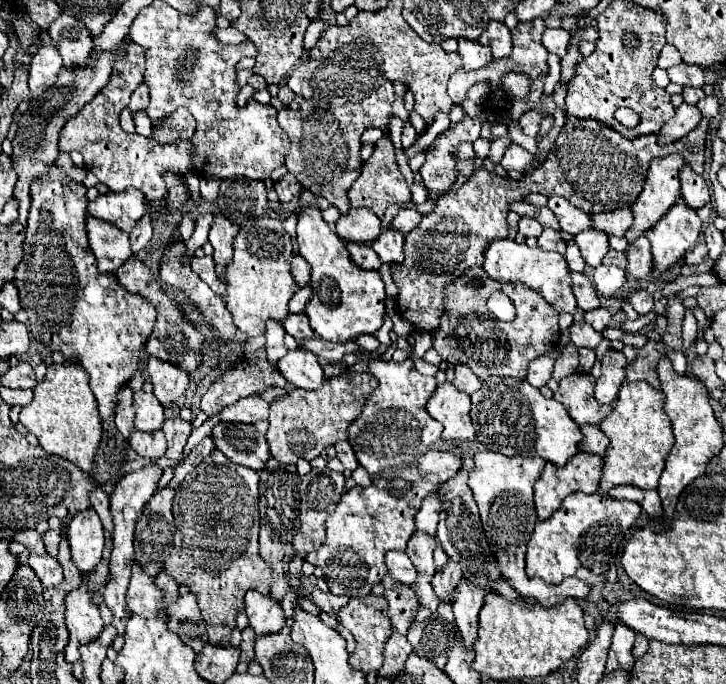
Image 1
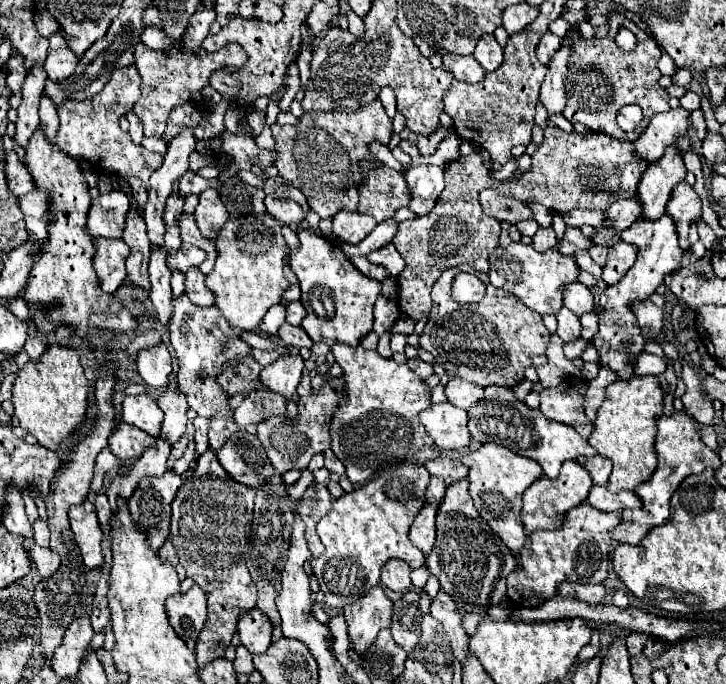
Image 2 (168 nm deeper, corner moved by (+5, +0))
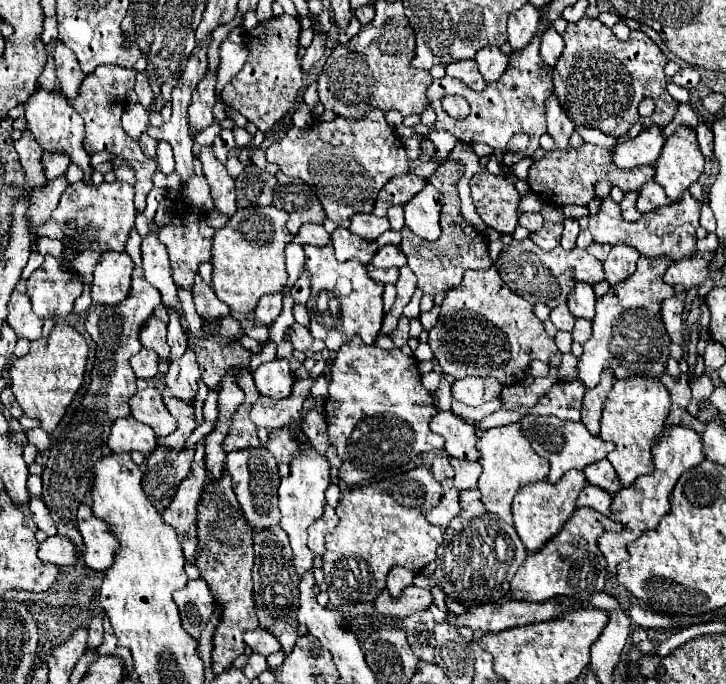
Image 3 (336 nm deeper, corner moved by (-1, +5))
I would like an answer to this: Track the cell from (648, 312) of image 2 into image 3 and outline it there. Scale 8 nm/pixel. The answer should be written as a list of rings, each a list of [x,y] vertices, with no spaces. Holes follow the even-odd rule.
[[[671,297],[671,299],[665,299],[661,303],[663,325],[665,325],[671,341],[677,343],[677,345],[683,345],[683,341],[685,341],[685,327],[683,327],[683,317],[681,315],[683,315],[683,301]]]

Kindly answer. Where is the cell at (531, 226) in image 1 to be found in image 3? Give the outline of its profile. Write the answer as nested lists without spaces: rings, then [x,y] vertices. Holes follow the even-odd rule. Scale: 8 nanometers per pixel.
[[[523,213],[519,217],[519,225],[523,225],[529,231],[539,231],[543,227],[543,217],[539,213]]]

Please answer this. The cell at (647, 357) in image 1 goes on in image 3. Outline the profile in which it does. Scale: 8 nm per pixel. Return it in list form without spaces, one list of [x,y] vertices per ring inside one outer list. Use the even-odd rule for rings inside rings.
[[[671,405],[671,411],[669,411],[669,417],[667,417],[665,425],[685,425],[685,427],[695,429],[697,433],[703,433],[703,423],[697,417],[689,415],[687,409],[681,409],[677,405]]]

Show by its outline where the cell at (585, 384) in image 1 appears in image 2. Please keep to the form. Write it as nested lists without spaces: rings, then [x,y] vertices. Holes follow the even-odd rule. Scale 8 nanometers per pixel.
[[[565,378],[559,386],[547,388],[541,392],[541,406],[545,418],[573,426],[583,438],[589,438],[593,432],[593,424],[583,412],[583,392],[585,380],[581,378]]]

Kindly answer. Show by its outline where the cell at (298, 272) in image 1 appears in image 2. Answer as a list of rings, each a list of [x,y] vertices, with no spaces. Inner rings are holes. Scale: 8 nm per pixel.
[[[285,266],[285,278],[289,280],[289,290],[285,292],[285,302],[295,302],[299,300],[301,292],[299,292],[299,284],[297,284],[297,276],[293,274],[293,270],[289,266]]]

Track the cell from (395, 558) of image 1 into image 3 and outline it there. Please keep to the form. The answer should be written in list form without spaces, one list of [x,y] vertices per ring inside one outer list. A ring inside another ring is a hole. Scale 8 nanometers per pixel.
[[[393,567],[389,571],[389,575],[387,575],[387,589],[389,589],[389,593],[393,597],[397,597],[403,587],[407,587],[407,585],[413,583],[413,577],[415,577],[413,571],[409,571],[405,567]]]

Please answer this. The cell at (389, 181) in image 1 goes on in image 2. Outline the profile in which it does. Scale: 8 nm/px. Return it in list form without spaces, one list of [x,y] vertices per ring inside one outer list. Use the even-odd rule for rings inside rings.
[[[383,164],[367,170],[359,192],[359,212],[373,216],[377,222],[393,218],[397,208],[407,206],[411,200],[405,176]]]

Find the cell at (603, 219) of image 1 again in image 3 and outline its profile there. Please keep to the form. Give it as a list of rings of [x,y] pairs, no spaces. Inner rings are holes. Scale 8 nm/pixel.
[[[649,181],[649,183],[645,183],[645,185],[639,189],[635,207],[637,207],[641,213],[647,213],[647,211],[653,211],[653,209],[663,207],[663,205],[667,205],[667,203],[673,203],[673,201],[667,199],[663,187],[659,187],[655,181]]]

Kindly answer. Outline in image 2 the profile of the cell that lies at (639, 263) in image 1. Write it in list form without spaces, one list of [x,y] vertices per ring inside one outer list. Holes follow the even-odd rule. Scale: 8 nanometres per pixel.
[[[613,242],[609,246],[609,254],[607,254],[607,264],[603,266],[603,282],[607,286],[613,286],[615,282],[619,282],[619,278],[623,278],[627,274],[627,270],[633,266],[637,256],[637,246],[627,244],[627,242]]]

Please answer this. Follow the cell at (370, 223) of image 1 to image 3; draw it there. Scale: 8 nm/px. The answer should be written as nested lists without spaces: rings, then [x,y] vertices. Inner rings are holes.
[[[359,213],[359,215],[351,217],[349,231],[359,235],[361,239],[377,239],[387,227],[389,227],[387,217],[375,217],[373,213],[371,215]]]

